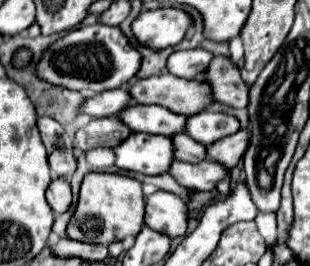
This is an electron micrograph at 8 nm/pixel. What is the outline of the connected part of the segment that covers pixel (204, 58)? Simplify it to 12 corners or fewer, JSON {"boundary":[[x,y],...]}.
{"boundary":[[175,50],[167,72],[187,80],[201,80],[211,52]]}

